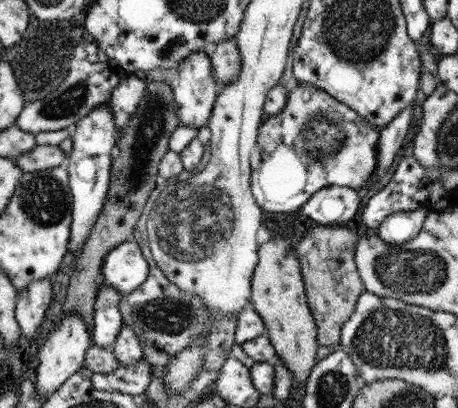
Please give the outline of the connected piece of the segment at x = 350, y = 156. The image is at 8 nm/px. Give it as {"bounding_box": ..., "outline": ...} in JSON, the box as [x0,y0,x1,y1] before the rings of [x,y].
{"bounding_box":[251,82,381,213],"outline":[[[297,82],[289,89],[290,99],[285,110],[265,118],[258,134],[257,146],[251,154],[253,194],[263,211],[300,213],[314,194],[333,185],[355,188],[359,192],[368,191],[369,179],[377,171],[377,143],[381,129],[371,126],[363,116],[318,87]]]}

